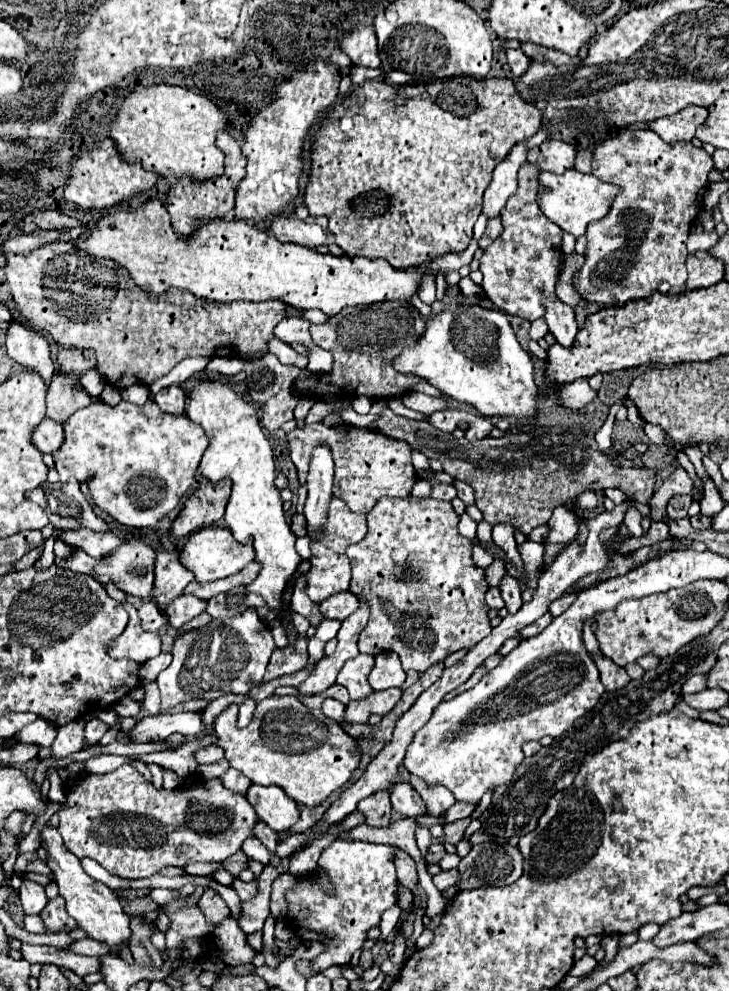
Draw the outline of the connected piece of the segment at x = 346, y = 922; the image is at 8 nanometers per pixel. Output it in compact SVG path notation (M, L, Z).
M338 838L336 842L332 842L318 860L318 866L328 874L328 880L334 886L332 894L320 888L316 874L296 876L294 888L286 892L288 914L284 922L302 942L316 940L324 946L324 952L310 962L310 968L314 972L348 964L352 954L362 948L368 930L380 924L382 912L398 902L396 870L392 862L394 850L394 846L360 840Z

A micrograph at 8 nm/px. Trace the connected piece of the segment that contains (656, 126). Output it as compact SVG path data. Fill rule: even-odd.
M688 106L674 116L666 116L654 122L648 122L646 128L656 132L664 142L678 142L678 140L692 140L696 128L706 120L708 110L702 106Z

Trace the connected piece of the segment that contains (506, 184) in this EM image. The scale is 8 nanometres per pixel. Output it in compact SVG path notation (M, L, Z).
M544 122L532 138L518 142L514 146L514 150L510 150L508 156L494 168L492 182L484 192L484 206L482 206L482 212L488 218L494 218L502 212L502 206L506 206L506 200L510 198L510 194L514 194L514 190L518 188L518 178L516 178L518 166L522 166L522 162L526 162L528 150L542 144L546 138L550 138L550 130Z

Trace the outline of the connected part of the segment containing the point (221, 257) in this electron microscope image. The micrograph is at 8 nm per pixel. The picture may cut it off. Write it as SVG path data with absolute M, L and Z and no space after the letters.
M158 198L146 200L136 210L104 214L98 224L76 238L74 244L92 256L118 262L142 290L152 290L154 294L162 294L168 288L182 288L212 302L282 300L288 306L302 310L318 308L330 316L338 314L344 306L410 300L418 290L418 278L422 278L426 270L460 270L464 264L470 264L478 248L478 242L472 240L462 252L446 254L414 270L396 270L380 258L332 256L306 246L278 242L268 232L232 218L210 220L190 236L180 236L174 232L168 212Z

